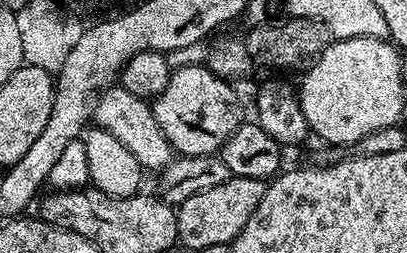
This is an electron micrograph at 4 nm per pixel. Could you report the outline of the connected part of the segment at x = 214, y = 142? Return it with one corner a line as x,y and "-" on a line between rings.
204,64
178,66
169,73
166,88
151,99
150,105
162,136
166,136
177,155
189,158
215,155
240,127
240,98
232,86
235,85
229,79
219,78

